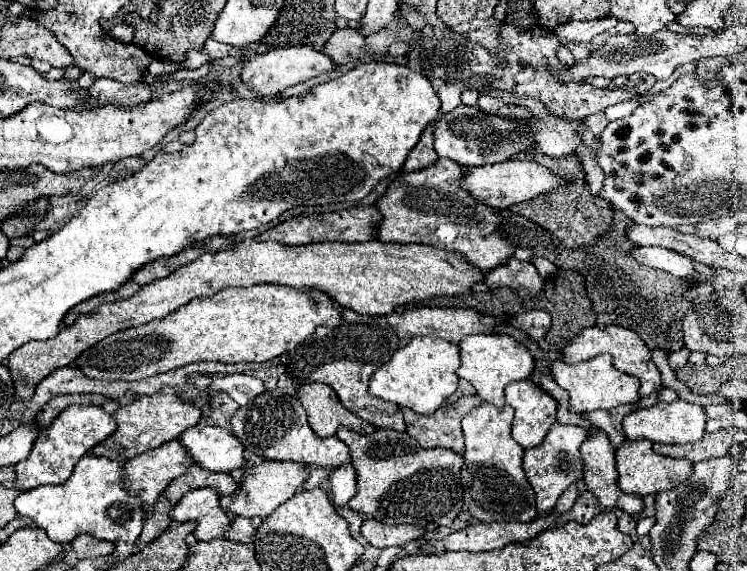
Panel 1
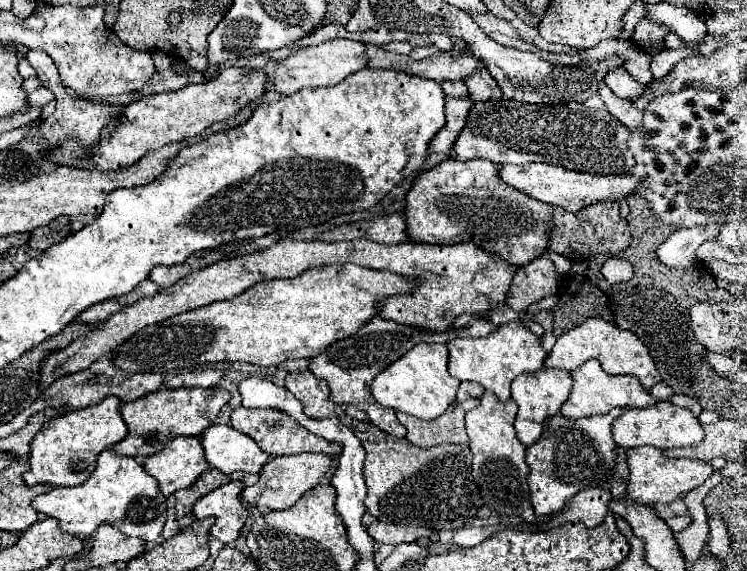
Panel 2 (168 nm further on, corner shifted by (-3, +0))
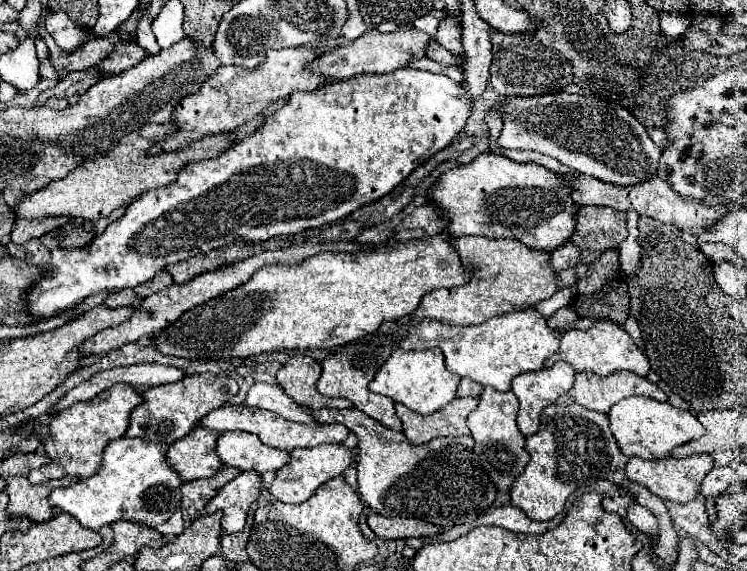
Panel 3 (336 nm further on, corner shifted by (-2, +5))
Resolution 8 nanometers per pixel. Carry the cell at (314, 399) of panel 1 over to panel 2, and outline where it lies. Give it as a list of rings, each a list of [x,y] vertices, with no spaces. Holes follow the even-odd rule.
[[[310,370],[290,372],[286,376],[286,390],[290,390],[304,406],[306,416],[310,418],[330,418],[338,414],[348,414],[358,420],[368,420],[368,416],[356,406],[338,406],[330,398],[330,390],[326,380],[316,378]]]

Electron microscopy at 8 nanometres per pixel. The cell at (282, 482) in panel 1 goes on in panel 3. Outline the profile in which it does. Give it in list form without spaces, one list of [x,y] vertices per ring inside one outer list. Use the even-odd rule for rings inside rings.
[[[317,445],[313,449],[293,449],[291,461],[275,473],[275,479],[269,487],[269,493],[271,493],[271,497],[275,497],[281,503],[307,501],[319,485],[341,475],[349,467],[351,459],[353,459],[351,451],[343,445]]]

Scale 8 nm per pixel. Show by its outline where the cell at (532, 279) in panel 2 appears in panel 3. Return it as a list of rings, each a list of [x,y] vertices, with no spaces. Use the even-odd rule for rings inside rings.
[[[563,243],[561,247],[557,247],[555,251],[551,251],[549,255],[549,265],[553,267],[553,271],[561,271],[561,269],[569,269],[575,265],[577,261],[577,247],[573,247],[573,243]]]

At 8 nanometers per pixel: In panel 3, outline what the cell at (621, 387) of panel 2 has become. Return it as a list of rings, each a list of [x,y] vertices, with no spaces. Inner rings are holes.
[[[593,371],[577,373],[573,389],[559,399],[559,403],[579,403],[587,409],[609,413],[609,409],[625,397],[645,395],[655,401],[667,401],[667,395],[645,377],[629,371],[619,371],[607,377],[599,377]]]

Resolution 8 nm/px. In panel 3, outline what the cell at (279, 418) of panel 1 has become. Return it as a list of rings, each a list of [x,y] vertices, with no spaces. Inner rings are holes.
[[[223,405],[215,411],[211,411],[209,415],[205,415],[201,419],[201,425],[207,429],[215,429],[215,431],[247,431],[253,433],[261,439],[261,443],[275,447],[275,449],[297,449],[297,447],[317,447],[323,443],[343,443],[343,439],[347,437],[349,429],[345,425],[333,423],[333,425],[317,425],[317,427],[305,427],[293,421],[287,421],[283,417],[279,417],[273,411],[263,411],[263,409],[253,409],[253,407],[245,407],[245,405]]]

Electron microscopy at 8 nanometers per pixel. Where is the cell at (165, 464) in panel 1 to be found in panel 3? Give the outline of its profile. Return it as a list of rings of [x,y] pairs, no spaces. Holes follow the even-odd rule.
[[[195,427],[167,449],[165,461],[173,467],[173,471],[177,471],[181,481],[211,477],[221,467],[221,461],[215,453],[215,439],[215,431]]]

